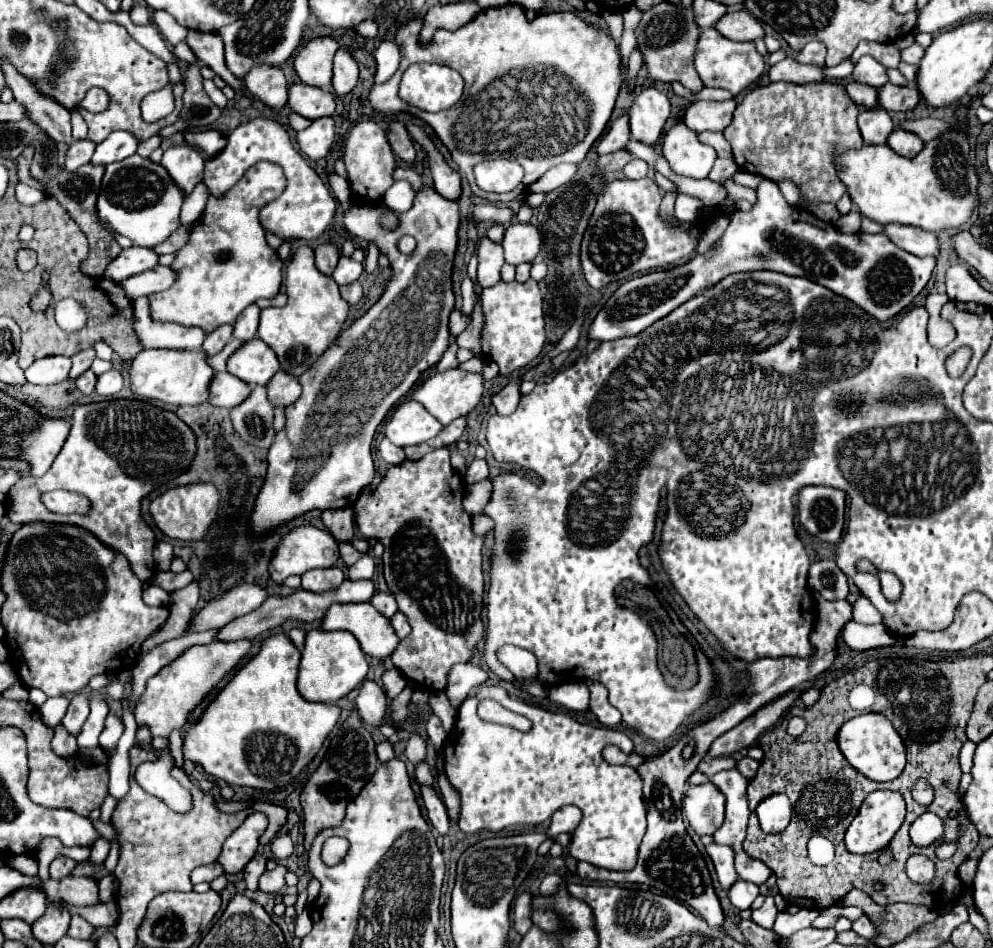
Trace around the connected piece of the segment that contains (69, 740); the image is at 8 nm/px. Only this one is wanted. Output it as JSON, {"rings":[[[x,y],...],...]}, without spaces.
{"rings":[[[56,725],[54,727],[56,735],[52,739],[52,751],[60,757],[72,757],[78,753],[78,745],[76,745],[76,737],[68,735],[68,731],[64,731],[64,725]]]}

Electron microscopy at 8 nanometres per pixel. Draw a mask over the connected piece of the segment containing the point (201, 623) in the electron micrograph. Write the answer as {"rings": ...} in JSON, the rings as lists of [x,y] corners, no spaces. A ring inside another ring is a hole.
{"rings":[[[240,583],[222,595],[210,599],[190,621],[186,633],[202,633],[212,629],[222,629],[228,621],[246,615],[260,607],[266,599],[266,591],[258,585]]]}

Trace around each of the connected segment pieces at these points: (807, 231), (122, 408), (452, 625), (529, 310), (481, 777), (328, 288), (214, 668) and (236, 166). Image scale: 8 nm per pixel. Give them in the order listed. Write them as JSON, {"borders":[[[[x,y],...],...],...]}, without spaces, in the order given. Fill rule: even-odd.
{"borders":[[[[774,181],[760,183],[756,193],[758,199],[750,211],[736,211],[730,215],[726,233],[716,247],[708,251],[712,253],[710,257],[696,255],[682,267],[642,275],[620,285],[592,321],[588,339],[612,341],[618,337],[638,335],[698,291],[716,285],[720,279],[736,271],[770,269],[812,279],[836,295],[854,301],[878,323],[884,323],[906,309],[930,281],[936,265],[934,257],[916,257],[902,251],[884,233],[842,233],[812,213],[788,205]]],[[[110,399],[110,401],[100,401],[100,403],[90,403],[90,405],[78,405],[74,407],[72,415],[72,427],[68,433],[68,439],[58,453],[56,461],[52,463],[50,471],[36,479],[34,475],[24,475],[8,493],[10,509],[8,517],[12,523],[24,525],[24,523],[66,523],[66,525],[82,525],[90,533],[94,533],[102,543],[110,545],[112,549],[118,549],[124,553],[132,565],[132,571],[140,581],[148,581],[156,567],[152,559],[152,549],[156,545],[156,533],[152,527],[142,517],[142,499],[150,495],[154,489],[160,485],[166,485],[168,481],[176,479],[182,475],[190,465],[192,459],[196,457],[196,435],[192,435],[192,429],[174,413],[160,409],[148,401],[140,399]],[[54,489],[68,489],[86,495],[92,501],[92,511],[82,517],[82,515],[54,515],[48,511],[42,503],[42,495]]],[[[440,448],[428,453],[424,459],[418,461],[404,461],[400,465],[394,465],[386,471],[386,475],[382,477],[382,481],[372,487],[370,493],[362,493],[354,505],[354,523],[358,527],[358,531],[364,537],[376,539],[384,545],[384,579],[388,583],[390,593],[396,597],[400,611],[408,617],[408,623],[412,627],[412,633],[396,647],[396,651],[392,653],[392,663],[394,667],[398,667],[410,681],[416,681],[418,685],[426,687],[426,689],[442,689],[446,683],[446,673],[448,667],[456,665],[456,663],[464,663],[472,657],[474,647],[484,639],[484,625],[480,621],[480,611],[482,611],[482,591],[484,591],[484,577],[482,577],[482,537],[476,537],[470,525],[470,515],[462,509],[462,497],[464,497],[464,481],[462,477],[454,471],[450,464],[450,453],[447,448]]],[[[528,279],[526,283],[496,283],[482,291],[482,307],[486,315],[484,345],[492,361],[498,363],[500,375],[510,375],[520,367],[532,363],[544,349],[544,315],[538,283]]],[[[482,685],[480,691],[474,693],[474,697],[468,697],[468,699],[462,703],[462,707],[458,709],[458,717],[456,717],[456,719],[458,719],[458,721],[454,723],[454,729],[450,731],[450,735],[448,735],[448,739],[446,739],[446,743],[444,743],[444,747],[442,747],[442,757],[444,757],[444,771],[446,771],[448,779],[450,779],[450,783],[458,789],[458,793],[460,793],[460,797],[462,797],[462,811],[460,811],[458,827],[460,827],[464,833],[476,833],[476,831],[480,831],[480,829],[500,831],[500,829],[504,829],[504,827],[508,827],[508,825],[538,825],[538,823],[544,823],[544,821],[548,819],[548,815],[552,815],[556,809],[560,809],[560,807],[564,807],[564,805],[576,805],[576,807],[580,807],[580,811],[582,811],[582,821],[580,821],[578,827],[572,833],[572,839],[568,846],[569,854],[572,855],[576,861],[586,861],[586,863],[592,863],[592,865],[604,867],[604,869],[616,869],[616,871],[618,871],[618,869],[630,869],[630,867],[634,867],[634,863],[636,863],[636,851],[638,851],[638,845],[640,845],[640,841],[642,841],[642,837],[644,837],[644,831],[646,831],[646,807],[644,807],[644,799],[642,799],[642,779],[640,773],[636,771],[636,768],[630,767],[630,765],[620,765],[620,771],[618,771],[618,769],[614,769],[614,765],[608,765],[608,763],[600,757],[600,751],[602,751],[606,745],[610,745],[610,743],[618,745],[624,753],[634,753],[634,743],[632,743],[622,731],[616,731],[616,729],[610,729],[610,727],[592,727],[592,725],[578,723],[578,721],[567,714],[551,713],[550,711],[540,709],[540,707],[524,707],[524,705],[516,703],[514,699],[510,699],[510,695],[508,695],[506,689],[502,689],[502,687],[492,687],[492,685],[490,685],[490,687],[488,687],[488,685]],[[484,697],[494,697],[494,699],[496,699],[498,703],[502,703],[506,709],[510,709],[510,711],[514,711],[514,713],[518,713],[518,715],[528,717],[528,719],[532,721],[532,729],[530,729],[528,733],[520,733],[520,731],[514,731],[512,727],[498,727],[496,723],[486,723],[486,721],[482,721],[482,719],[476,715],[476,707],[478,707],[478,703],[480,703]],[[590,745],[594,745],[594,753],[598,753],[598,755],[590,755],[590,751],[588,751]]],[[[308,245],[298,247],[292,253],[292,259],[286,267],[286,295],[288,303],[284,307],[262,309],[258,335],[274,349],[280,369],[298,377],[310,369],[314,361],[334,343],[350,307],[346,301],[342,301],[334,279],[322,275],[314,267],[314,251]]],[[[234,641],[234,643],[210,643],[210,645],[194,645],[184,651],[176,661],[164,667],[156,677],[148,679],[146,691],[136,705],[136,723],[148,725],[152,735],[168,737],[172,729],[182,729],[190,711],[212,691],[224,675],[238,665],[238,661],[248,653],[250,641]]],[[[252,119],[240,127],[236,127],[230,137],[226,147],[212,159],[206,161],[204,167],[204,183],[214,195],[226,193],[236,181],[244,175],[248,167],[252,167],[256,161],[274,161],[284,169],[284,175],[288,179],[286,191],[280,195],[280,199],[268,203],[260,211],[262,227],[280,239],[316,239],[320,237],[328,225],[334,219],[336,213],[336,201],[332,193],[326,189],[322,179],[316,175],[316,171],[308,165],[306,157],[300,155],[300,151],[294,149],[288,131],[284,125],[270,121],[270,119]]]]}

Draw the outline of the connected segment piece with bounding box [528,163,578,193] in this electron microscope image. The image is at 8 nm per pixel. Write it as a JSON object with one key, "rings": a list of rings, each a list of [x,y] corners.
{"rings":[[[562,163],[550,169],[538,181],[530,185],[531,193],[550,193],[564,184],[573,181],[578,165]]]}

